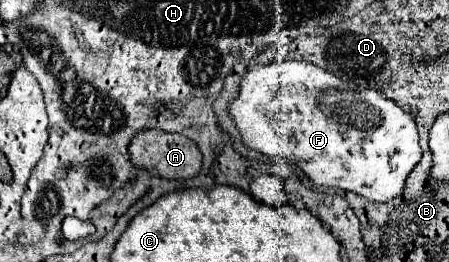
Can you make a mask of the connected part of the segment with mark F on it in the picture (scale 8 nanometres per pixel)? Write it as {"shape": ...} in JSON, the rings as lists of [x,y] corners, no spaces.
{"shape":[[[282,60],[282,62],[270,62],[270,64],[256,64],[256,66],[246,70],[246,74],[240,80],[238,96],[228,104],[228,116],[232,118],[234,126],[240,130],[244,146],[248,146],[250,150],[252,148],[266,148],[268,156],[282,156],[282,158],[292,160],[298,168],[302,168],[302,172],[316,186],[326,186],[326,188],[334,186],[334,188],[342,188],[342,190],[360,194],[360,196],[364,196],[368,200],[374,200],[374,202],[388,202],[388,200],[392,200],[394,196],[398,196],[404,190],[404,180],[406,180],[408,172],[420,162],[422,150],[418,146],[418,132],[416,132],[416,124],[414,124],[412,116],[408,112],[404,112],[394,100],[388,100],[386,96],[384,96],[384,108],[380,108],[380,124],[376,124],[376,128],[364,128],[364,132],[360,132],[360,128],[348,128],[348,124],[364,124],[364,120],[368,120],[366,108],[368,108],[368,88],[352,88],[346,82],[344,82],[344,88],[340,88],[340,78],[330,74],[330,72],[326,72],[320,66],[314,66],[314,64],[306,62],[306,60],[300,60],[300,62],[298,60],[292,60],[292,62]]]}

